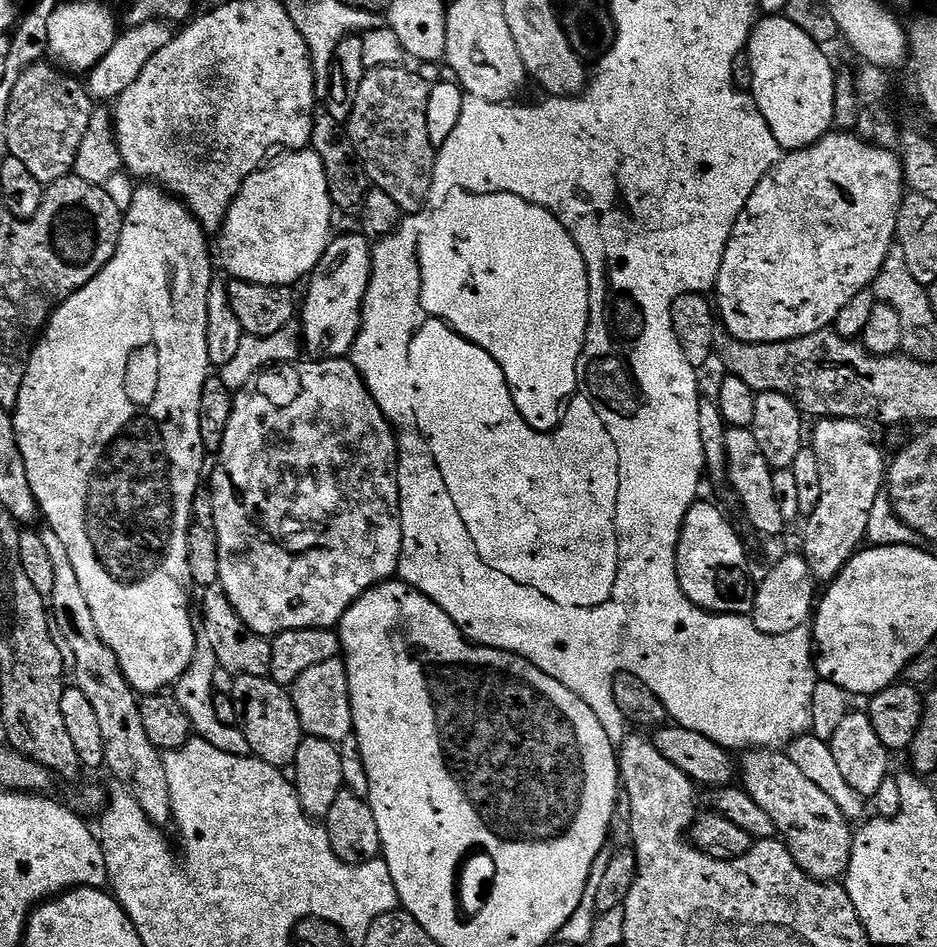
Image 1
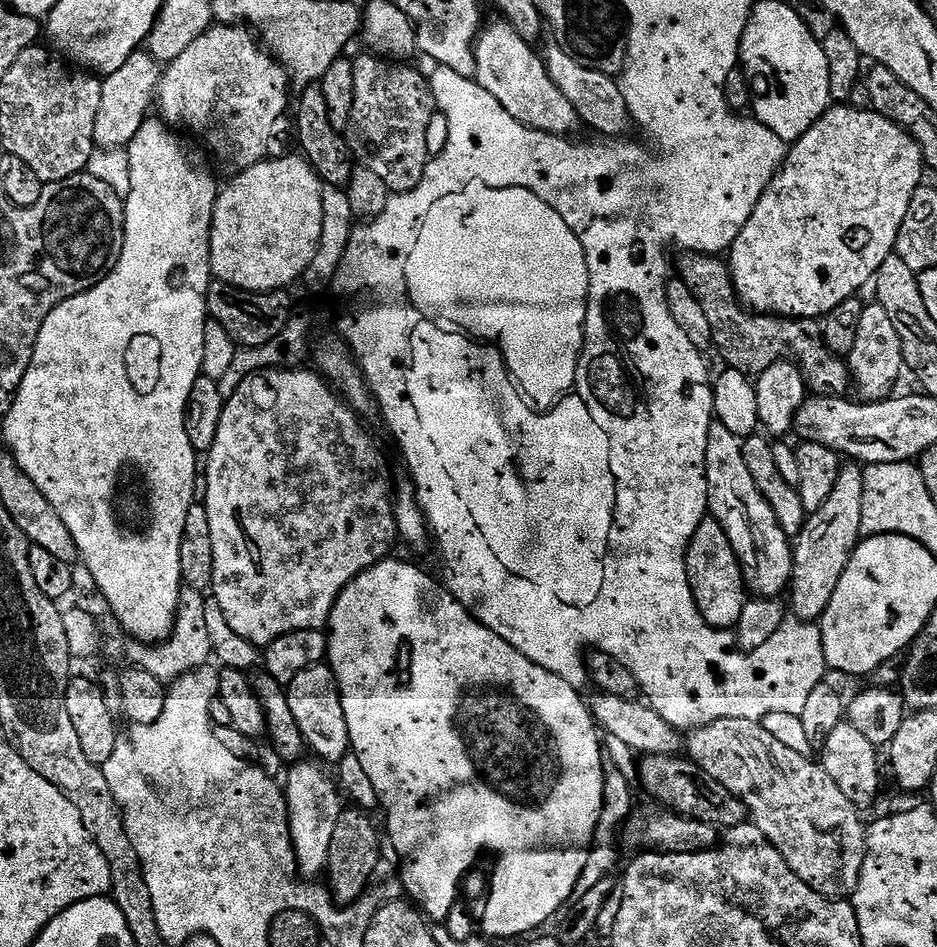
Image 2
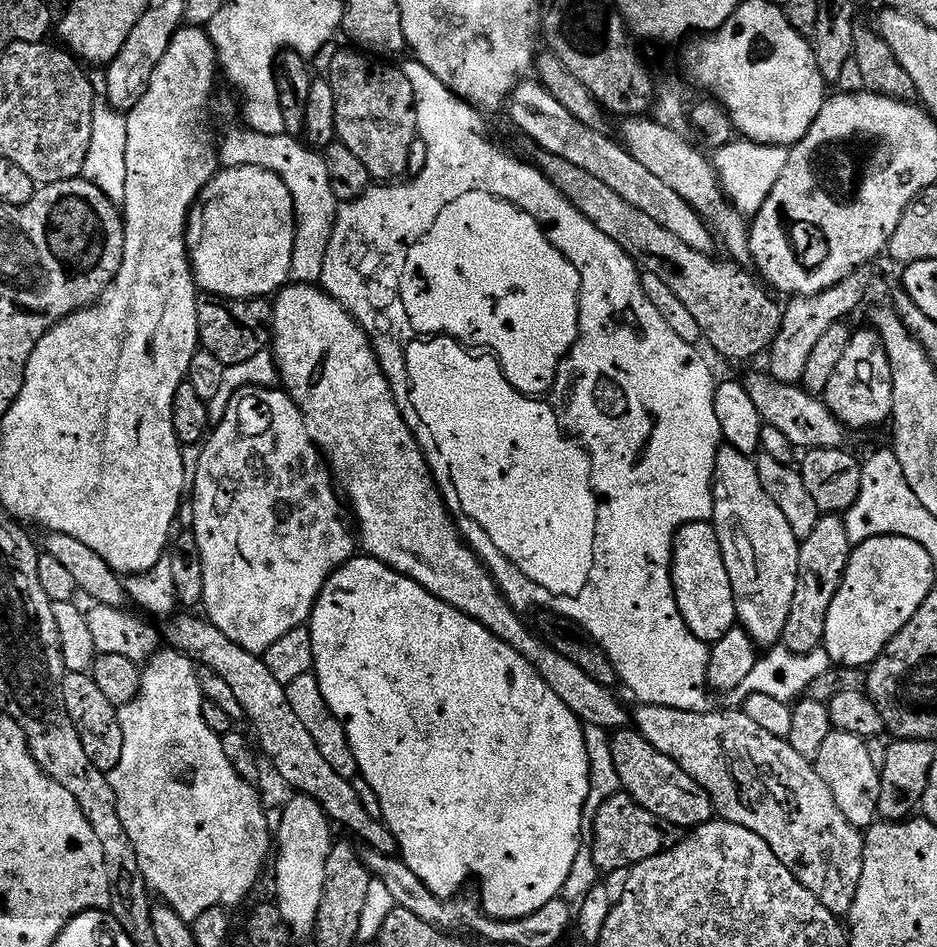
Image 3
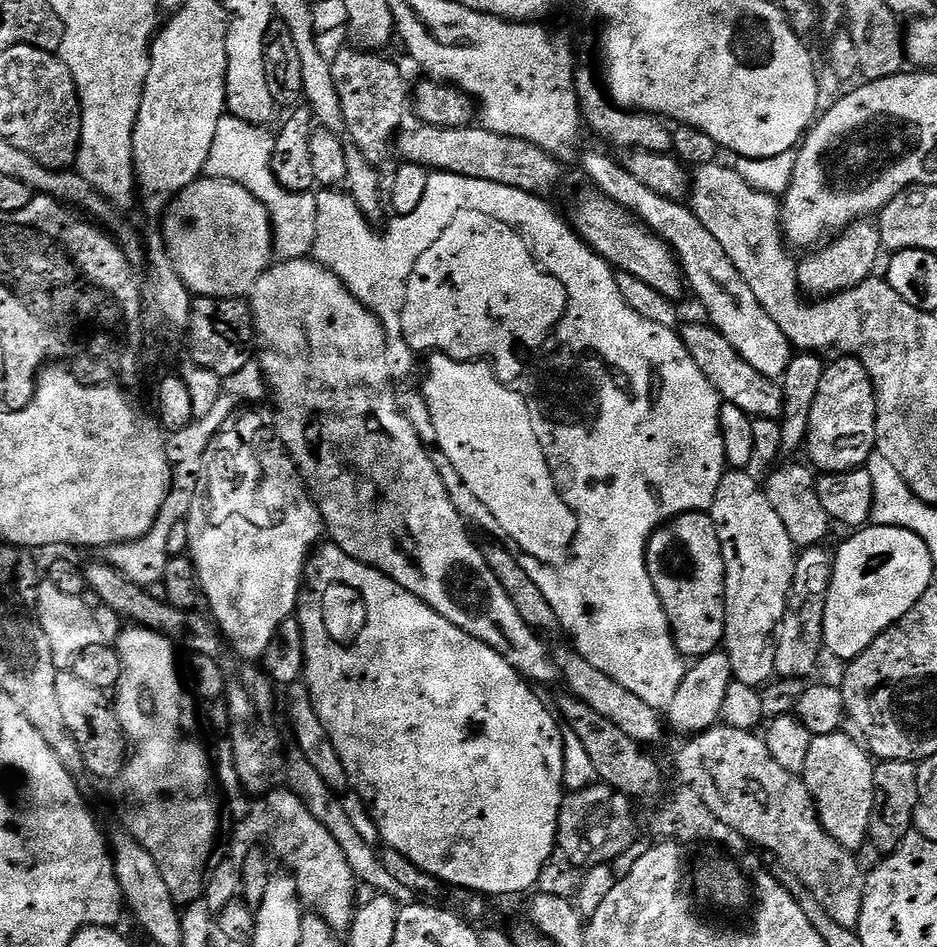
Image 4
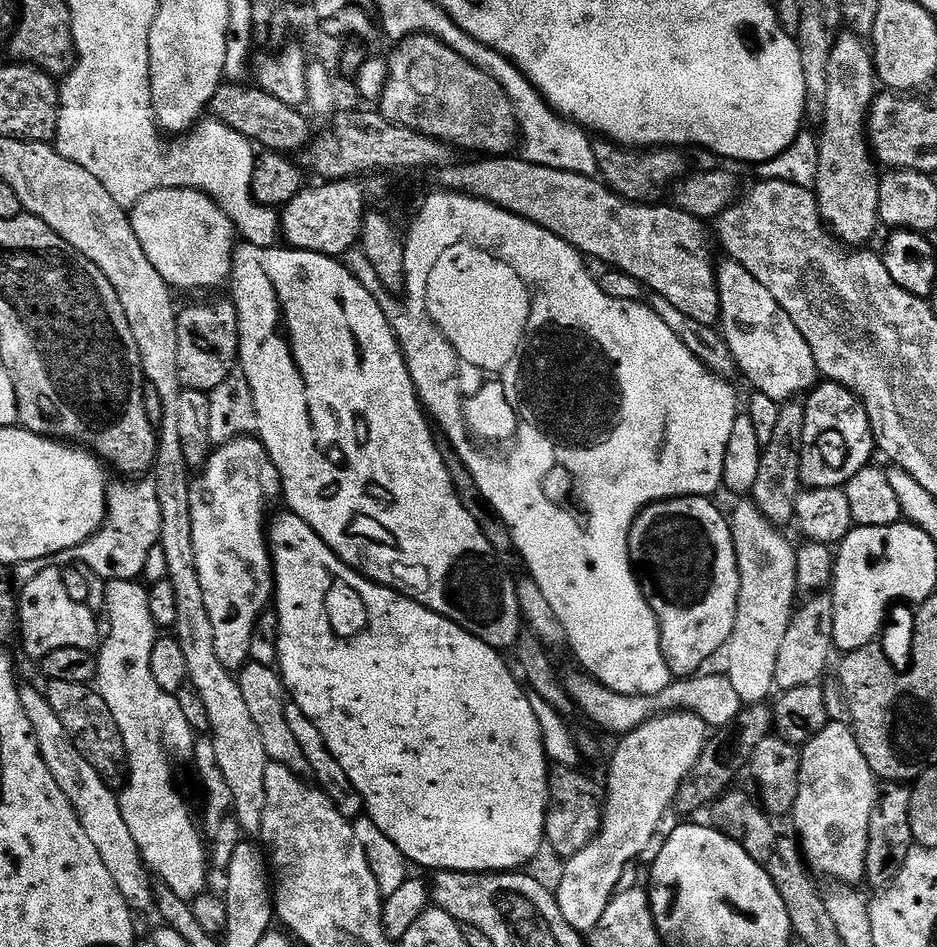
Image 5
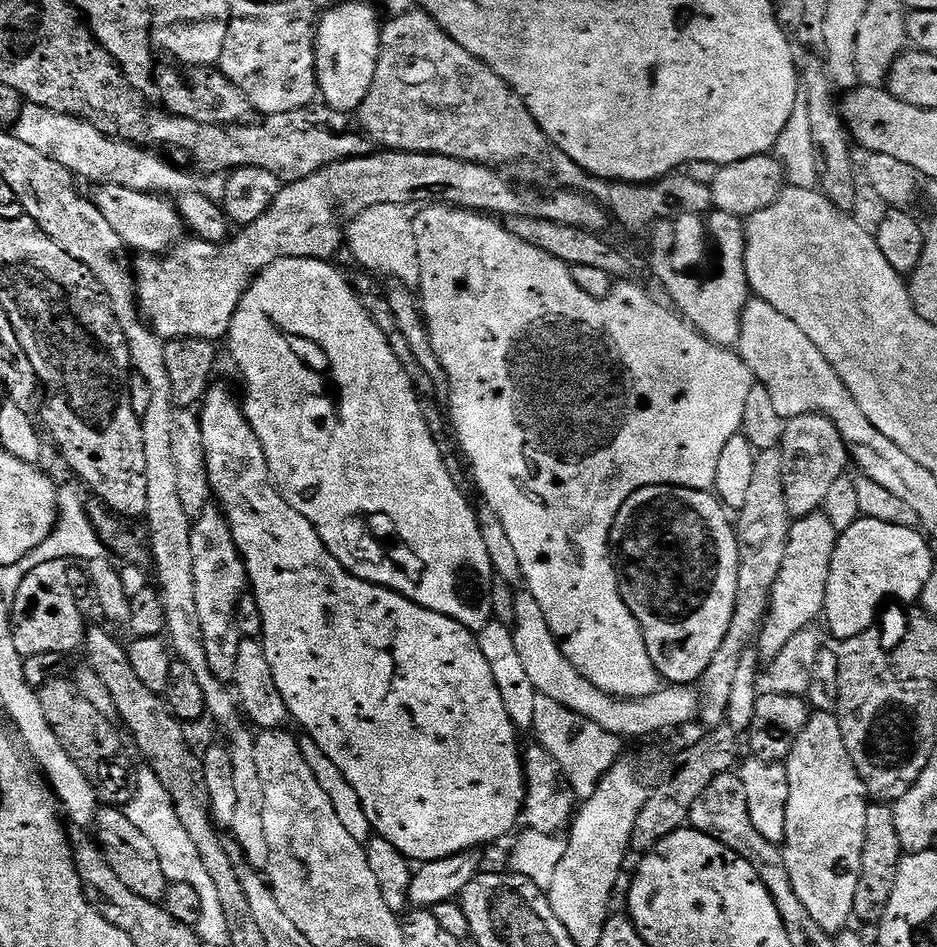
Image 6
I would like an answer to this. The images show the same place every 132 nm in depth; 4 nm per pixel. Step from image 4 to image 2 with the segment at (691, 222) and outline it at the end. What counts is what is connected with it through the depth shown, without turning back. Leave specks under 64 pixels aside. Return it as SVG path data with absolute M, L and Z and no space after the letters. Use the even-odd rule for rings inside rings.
M506 22L481 27L475 39L475 79L486 90L494 94L506 110L518 122L536 128L539 132L549 132L555 136L572 134L578 128L578 117L574 106L566 98L564 88L552 81L548 68L536 57L536 52Z

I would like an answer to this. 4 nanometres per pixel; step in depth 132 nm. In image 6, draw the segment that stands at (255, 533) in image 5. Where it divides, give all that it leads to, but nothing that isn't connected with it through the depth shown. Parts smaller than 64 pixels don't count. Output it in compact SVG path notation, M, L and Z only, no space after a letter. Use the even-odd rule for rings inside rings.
M209 506L203 516L195 517L190 550L194 550L194 598L198 602L198 622L202 622L202 642L206 648L206 662L210 664L214 678L232 682L234 666L238 662L238 646L242 639L236 628L236 608L239 606L241 597L245 595L249 583L244 559L240 557L240 544L227 515L222 514L219 507Z

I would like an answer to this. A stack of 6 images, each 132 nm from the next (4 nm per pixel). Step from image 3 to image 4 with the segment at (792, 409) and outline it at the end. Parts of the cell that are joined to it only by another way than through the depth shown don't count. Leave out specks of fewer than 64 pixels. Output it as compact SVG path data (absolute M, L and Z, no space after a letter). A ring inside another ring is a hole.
M685 323L679 329L678 335L684 341L686 350L694 358L694 362L698 362L698 370L706 374L710 386L714 386L721 401L738 406L738 410L757 420L770 418L779 421L783 410L781 385L775 380L766 378L766 374L754 370L754 366L750 366L750 362L746 362L746 358L742 358L742 354L738 354L738 350L734 350L730 342L726 342L726 338L717 328L712 327L711 323L703 323L688 325Z

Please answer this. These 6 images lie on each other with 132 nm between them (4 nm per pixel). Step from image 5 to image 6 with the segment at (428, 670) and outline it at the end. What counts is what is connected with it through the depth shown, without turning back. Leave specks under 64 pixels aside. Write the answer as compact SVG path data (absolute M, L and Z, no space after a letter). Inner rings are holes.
M209 387L204 393L204 399L198 408L198 417L202 430L202 441L205 447L205 462L208 467L209 482L213 493L236 492L228 496L222 503L233 529L238 530L241 541L249 540L252 544L240 544L240 557L244 559L244 568L248 571L248 583L256 597L257 606L261 608L261 618L264 623L262 643L266 650L266 658L270 662L270 670L274 674L274 682L278 682L278 694L288 707L289 717L304 727L303 731L322 751L346 774L346 782L354 786L358 798L362 802L362 810L366 810L366 818L370 818L370 826L375 835L382 837L390 846L394 846L403 856L412 862L427 862L457 856L463 852L483 849L483 844L492 844L503 836L511 837L517 831L524 811L524 762L522 759L522 744L516 741L518 729L513 724L506 706L502 702L502 694L498 694L498 686L494 682L494 674L490 674L490 662L482 658L480 641L469 628L464 628L457 620L431 612L422 608L412 600L381 588L378 584L370 584L356 579L352 573L338 563L330 554L330 550L322 542L315 526L298 510L280 499L273 491L272 475L266 462L266 454L262 450L262 442L258 434L250 426L248 417L244 414L241 401L236 400L224 388ZM248 492L268 492L265 496L251 496Z

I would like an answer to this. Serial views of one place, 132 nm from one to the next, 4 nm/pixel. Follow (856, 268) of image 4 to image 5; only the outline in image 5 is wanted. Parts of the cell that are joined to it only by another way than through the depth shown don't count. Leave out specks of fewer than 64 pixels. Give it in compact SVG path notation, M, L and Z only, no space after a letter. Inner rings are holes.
M844 30L844 33L835 37L832 45L832 53L830 54L830 66L828 67L828 88L824 92L824 118L822 127L824 129L818 132L818 139L820 141L820 153L818 154L818 178L814 185L816 193L816 201L820 207L820 217L825 222L829 232L845 246L868 246L872 239L876 236L876 228L881 227L880 215L878 214L878 190L880 189L881 173L876 172L878 169L877 161L874 159L872 149L868 143L868 113L872 110L872 102L878 95L878 81L876 79L876 62L870 51L869 45L865 43L861 37L857 36L851 30Z

